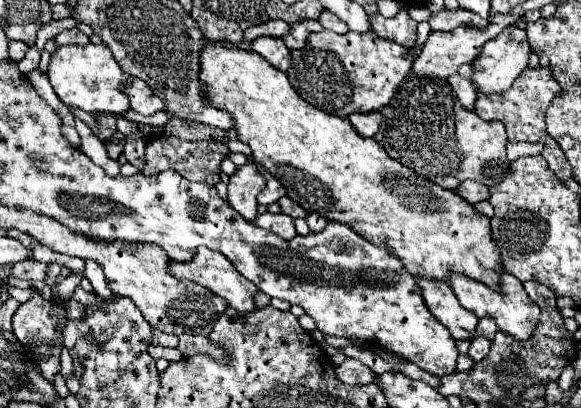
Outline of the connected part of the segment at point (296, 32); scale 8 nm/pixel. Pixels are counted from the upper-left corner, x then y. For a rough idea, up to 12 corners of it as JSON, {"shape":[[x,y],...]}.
{"shape":[[317,20],[291,24],[283,40],[289,50],[305,46],[311,32],[321,32]]}

